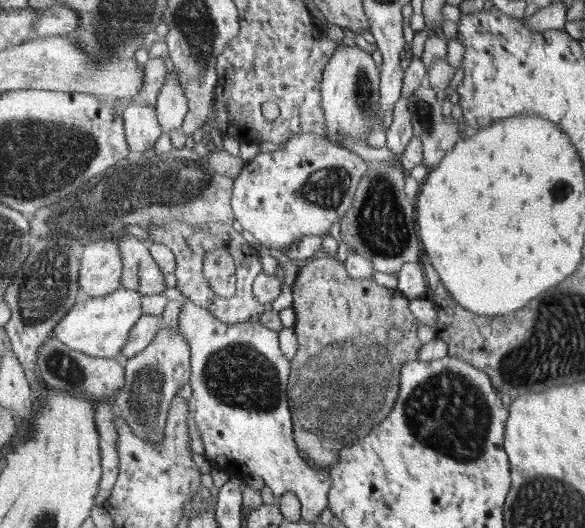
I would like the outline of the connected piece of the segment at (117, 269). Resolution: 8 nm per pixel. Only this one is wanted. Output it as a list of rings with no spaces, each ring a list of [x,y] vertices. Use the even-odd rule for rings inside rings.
[[[117,240],[92,242],[80,254],[82,296],[105,296],[122,285],[124,262]]]

